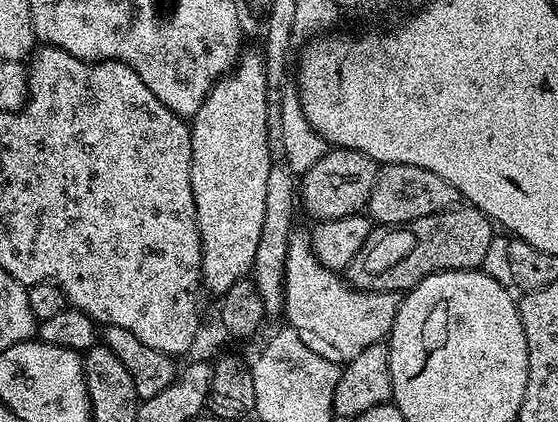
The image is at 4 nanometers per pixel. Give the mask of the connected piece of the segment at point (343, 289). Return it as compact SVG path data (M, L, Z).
M293 232L290 247L286 251L286 267L284 268L284 307L283 316L288 316L287 324L322 359L330 359L337 363L347 363L354 359L366 347L384 341L392 331L392 324L400 310L402 297L400 293L386 291L366 291L349 285L339 272L322 267L312 254L312 239L307 232Z

